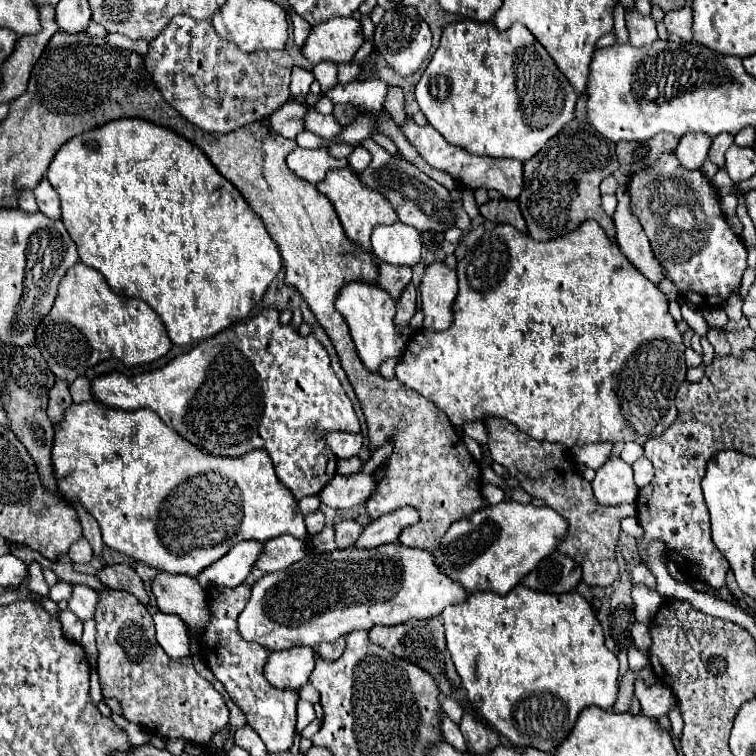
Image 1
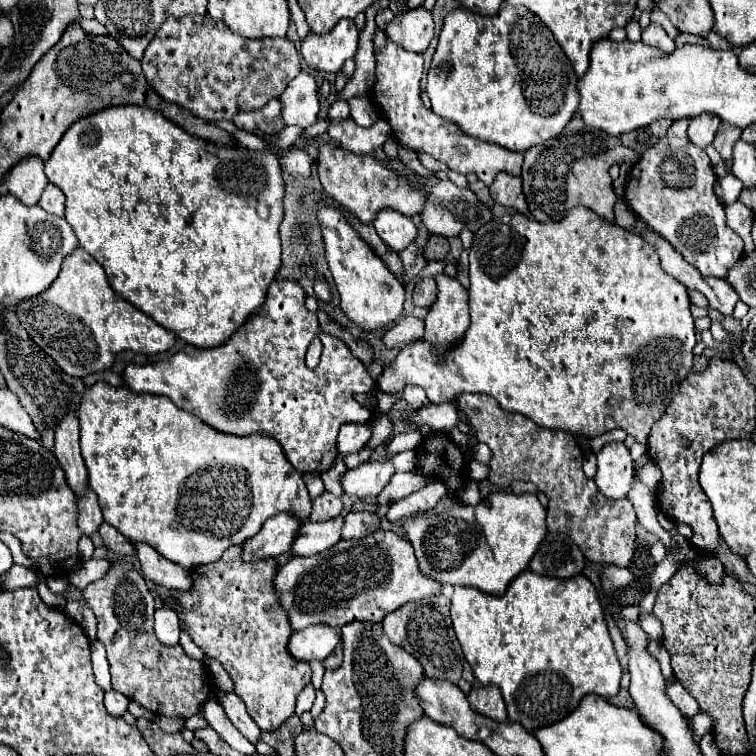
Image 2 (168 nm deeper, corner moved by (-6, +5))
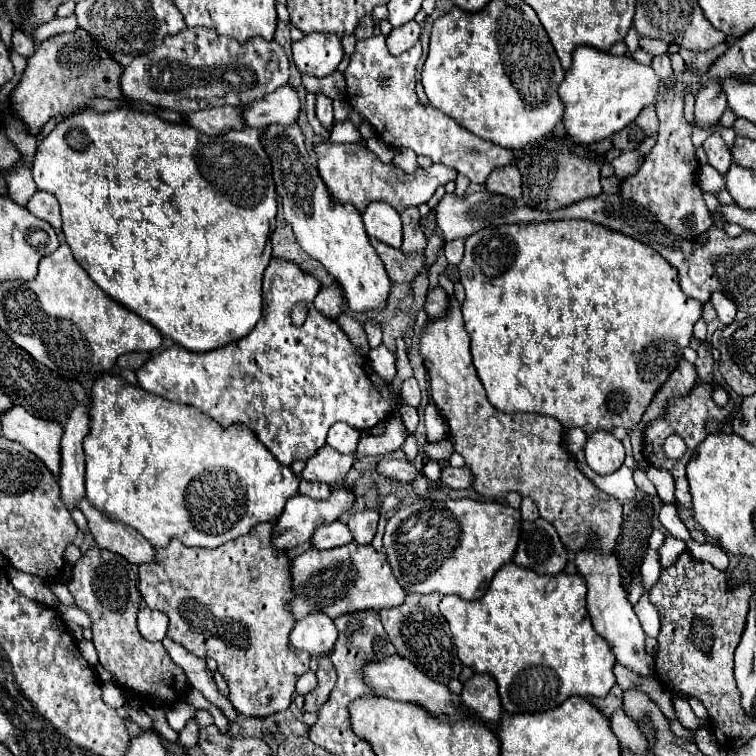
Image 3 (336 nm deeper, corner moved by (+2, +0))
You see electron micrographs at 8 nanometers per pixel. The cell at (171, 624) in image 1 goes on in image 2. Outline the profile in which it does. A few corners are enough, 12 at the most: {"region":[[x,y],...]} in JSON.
{"region":[[172,608],[154,612],[154,634],[160,644],[176,646],[178,616]]}

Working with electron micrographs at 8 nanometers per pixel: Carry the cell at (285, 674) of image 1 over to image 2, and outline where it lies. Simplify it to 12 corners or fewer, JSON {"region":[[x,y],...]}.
{"region":[[312,624],[290,636],[290,654],[324,660],[340,642],[340,630]]}

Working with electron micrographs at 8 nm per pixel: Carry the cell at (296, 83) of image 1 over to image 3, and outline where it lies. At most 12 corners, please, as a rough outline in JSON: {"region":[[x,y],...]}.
{"region":[[288,83],[244,109],[246,125],[290,127],[300,99]]}

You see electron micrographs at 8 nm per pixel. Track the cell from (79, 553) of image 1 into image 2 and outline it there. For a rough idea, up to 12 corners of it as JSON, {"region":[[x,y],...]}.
{"region":[[90,486],[76,496],[78,526],[92,536],[104,522]]}

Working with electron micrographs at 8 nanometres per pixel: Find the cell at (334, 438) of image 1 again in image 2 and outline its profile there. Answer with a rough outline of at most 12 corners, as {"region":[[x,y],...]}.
{"region":[[342,424],[338,452],[362,450],[370,440],[368,424]]}

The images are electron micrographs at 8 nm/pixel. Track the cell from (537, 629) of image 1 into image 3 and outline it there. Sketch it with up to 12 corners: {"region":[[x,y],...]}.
{"region":[[506,563],[446,595],[462,665],[510,715],[606,697],[582,575]]}

